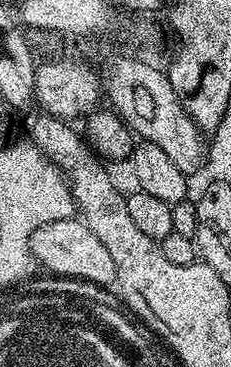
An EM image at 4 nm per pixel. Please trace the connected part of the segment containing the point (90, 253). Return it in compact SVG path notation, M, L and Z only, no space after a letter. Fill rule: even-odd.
M76 217L55 220L51 224L43 224L32 236L29 237L29 252L33 255L36 265L46 266L53 274L61 274L62 279L81 279L82 282L94 283L105 288L109 282L116 283L115 260L111 260L111 252L87 228L84 222Z

